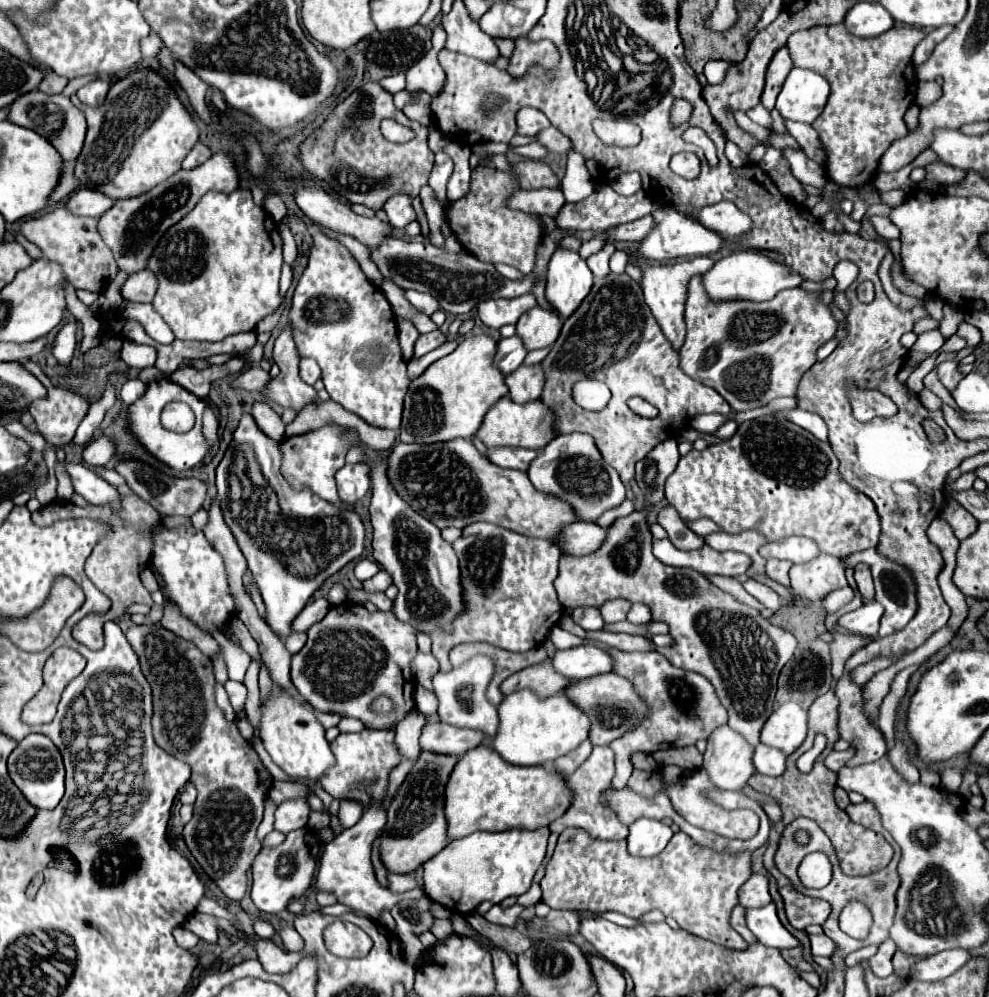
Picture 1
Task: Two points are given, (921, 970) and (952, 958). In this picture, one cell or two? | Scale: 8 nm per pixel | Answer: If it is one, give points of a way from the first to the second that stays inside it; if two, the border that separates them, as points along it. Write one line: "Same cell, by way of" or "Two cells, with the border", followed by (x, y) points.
Same cell, by way of (941, 972)

